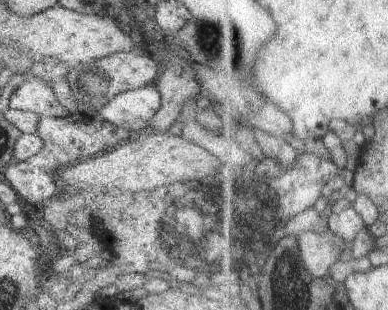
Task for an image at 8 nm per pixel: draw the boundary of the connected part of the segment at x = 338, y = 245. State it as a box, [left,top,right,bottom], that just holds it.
[301,232,354,278]

